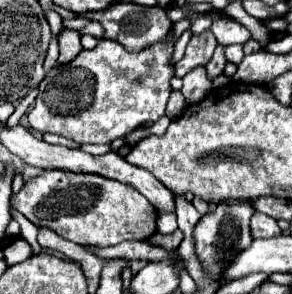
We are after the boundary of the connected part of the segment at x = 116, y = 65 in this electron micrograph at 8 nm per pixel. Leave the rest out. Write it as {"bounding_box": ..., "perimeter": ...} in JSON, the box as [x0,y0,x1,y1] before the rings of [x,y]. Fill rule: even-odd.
{"bounding_box":[28,36,174,144],"perimeter":[[[168,36],[140,52],[128,52],[118,42],[100,40],[96,48],[82,50],[68,66],[56,66],[46,74],[38,86],[34,108],[28,114],[30,126],[38,132],[60,134],[78,144],[110,144],[144,122],[160,120],[172,92],[172,50],[174,42]]]}

